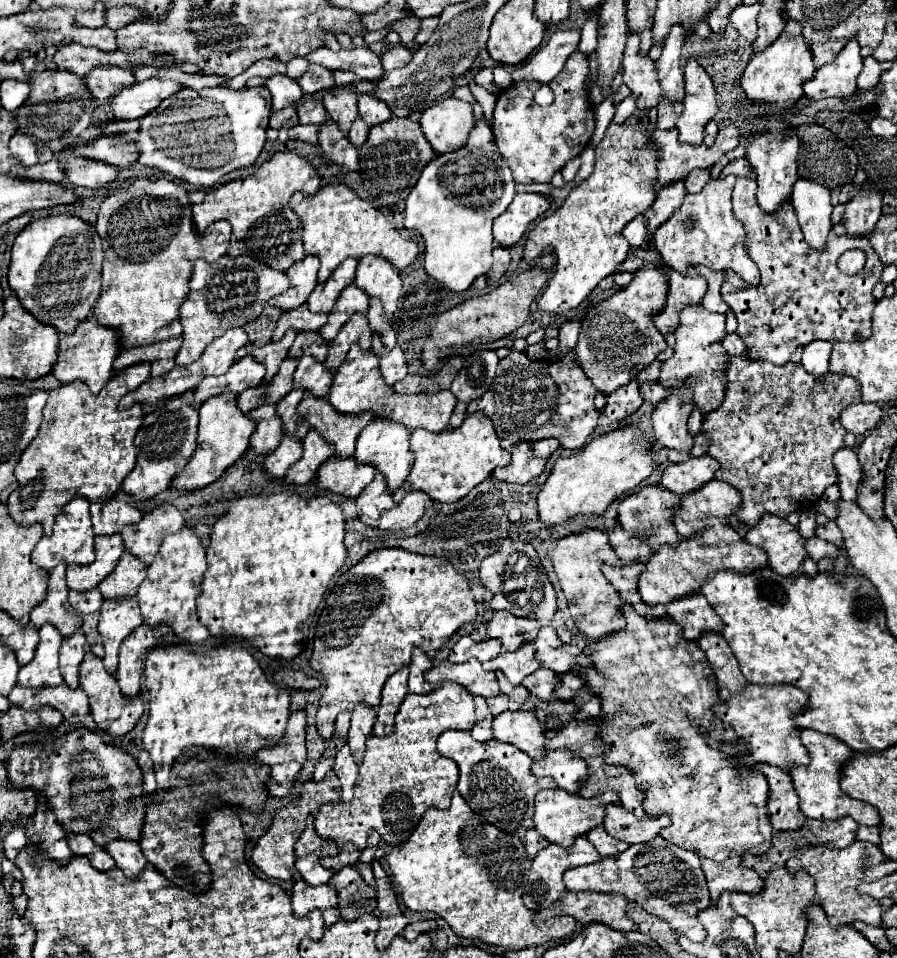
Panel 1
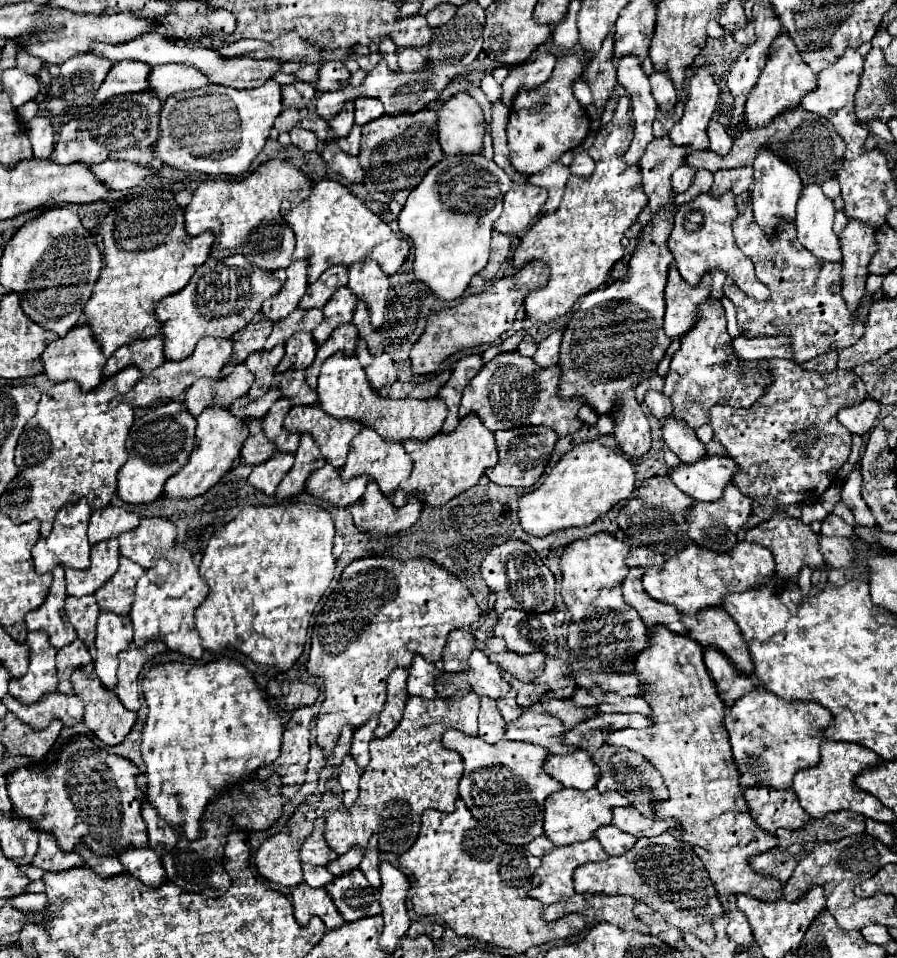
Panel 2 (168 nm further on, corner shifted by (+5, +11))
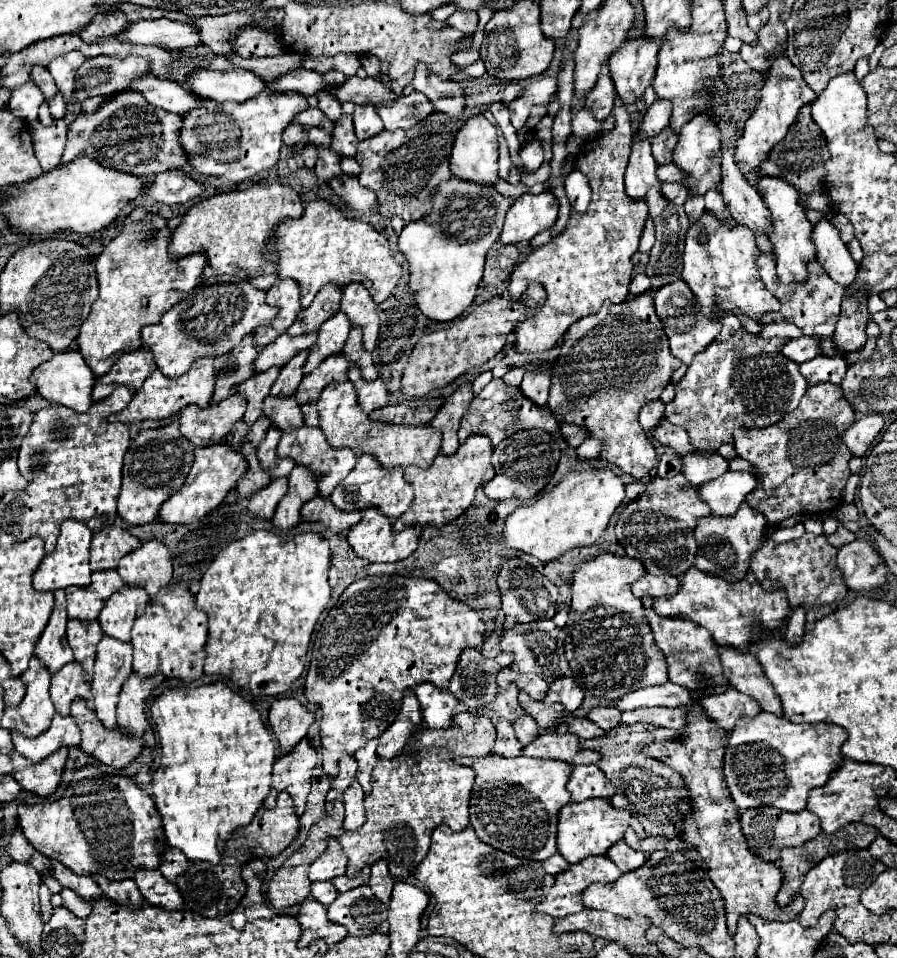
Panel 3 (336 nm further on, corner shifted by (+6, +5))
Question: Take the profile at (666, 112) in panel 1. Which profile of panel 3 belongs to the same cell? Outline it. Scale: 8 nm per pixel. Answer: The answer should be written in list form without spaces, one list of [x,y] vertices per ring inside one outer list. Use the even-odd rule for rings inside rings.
[[[668,126],[658,136],[654,136],[654,140],[650,140],[652,142],[652,154],[654,154],[658,164],[666,164],[672,160],[672,150],[674,150],[676,140],[678,140],[678,134],[674,134]]]

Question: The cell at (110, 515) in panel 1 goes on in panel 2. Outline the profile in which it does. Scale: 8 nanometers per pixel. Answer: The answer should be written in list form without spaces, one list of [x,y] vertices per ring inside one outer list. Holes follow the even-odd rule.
[[[107,506],[107,510],[97,510],[91,514],[89,522],[89,542],[97,544],[103,540],[117,538],[119,534],[139,526],[139,516],[123,508]]]

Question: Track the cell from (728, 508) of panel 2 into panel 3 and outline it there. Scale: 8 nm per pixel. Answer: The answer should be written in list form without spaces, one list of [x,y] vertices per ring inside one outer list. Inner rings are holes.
[[[742,504],[742,508],[738,508],[738,512],[730,518],[708,516],[698,520],[694,528],[694,538],[698,542],[698,554],[694,566],[726,580],[740,580],[750,568],[750,554],[756,552],[756,548],[760,548],[766,526],[768,526],[766,518],[748,504]]]

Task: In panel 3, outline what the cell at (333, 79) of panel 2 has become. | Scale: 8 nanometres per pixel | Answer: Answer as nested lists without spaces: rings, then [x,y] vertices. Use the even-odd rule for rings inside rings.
[[[352,76],[346,82],[336,84],[334,92],[340,102],[352,100],[354,104],[390,104],[396,98],[396,94],[390,92],[382,82],[374,78],[362,80],[358,76]]]

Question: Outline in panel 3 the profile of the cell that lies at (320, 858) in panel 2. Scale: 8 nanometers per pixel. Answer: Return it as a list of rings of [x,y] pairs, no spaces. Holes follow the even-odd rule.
[[[336,838],[328,842],[326,852],[310,866],[308,876],[310,880],[332,880],[334,876],[340,876],[346,872],[346,854],[342,852]]]

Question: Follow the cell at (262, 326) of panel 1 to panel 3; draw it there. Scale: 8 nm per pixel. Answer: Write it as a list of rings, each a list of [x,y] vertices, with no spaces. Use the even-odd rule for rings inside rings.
[[[250,334],[246,336],[246,340],[242,340],[242,344],[238,344],[238,348],[232,348],[230,352],[226,352],[226,356],[216,358],[216,386],[212,404],[232,396],[238,386],[254,374],[254,360],[258,352],[262,352],[262,348],[254,344],[254,334]]]

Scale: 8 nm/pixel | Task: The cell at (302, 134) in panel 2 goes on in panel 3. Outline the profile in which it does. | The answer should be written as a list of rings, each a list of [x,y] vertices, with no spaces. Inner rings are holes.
[[[306,144],[306,146],[302,146],[302,150],[300,150],[300,156],[302,156],[302,160],[304,160],[304,166],[306,166],[306,168],[314,168],[314,164],[316,164],[316,158],[318,158],[318,150],[316,150],[314,146]]]

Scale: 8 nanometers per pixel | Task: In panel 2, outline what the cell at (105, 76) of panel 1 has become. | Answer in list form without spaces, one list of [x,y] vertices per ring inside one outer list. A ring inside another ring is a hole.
[[[123,60],[111,68],[103,86],[95,94],[95,104],[115,96],[115,94],[129,94],[129,92],[149,92],[149,72],[151,66],[145,62],[131,62]]]

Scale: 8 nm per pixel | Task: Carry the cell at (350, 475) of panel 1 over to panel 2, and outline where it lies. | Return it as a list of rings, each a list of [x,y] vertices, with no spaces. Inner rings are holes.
[[[325,464],[307,478],[305,490],[311,496],[331,502],[333,506],[347,508],[359,502],[359,498],[365,494],[367,482],[369,478],[353,478],[351,482],[343,482],[339,478],[339,470],[331,470],[331,466]]]

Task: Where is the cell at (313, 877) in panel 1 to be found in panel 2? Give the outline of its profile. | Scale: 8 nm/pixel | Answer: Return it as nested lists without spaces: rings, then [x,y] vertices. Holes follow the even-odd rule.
[[[303,864],[303,872],[305,872],[305,884],[309,884],[313,888],[325,888],[333,880],[331,874],[327,874],[327,870],[323,866]]]

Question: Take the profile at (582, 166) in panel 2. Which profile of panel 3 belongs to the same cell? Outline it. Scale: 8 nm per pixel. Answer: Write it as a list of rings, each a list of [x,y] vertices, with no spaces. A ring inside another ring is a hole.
[[[572,170],[568,176],[566,176],[566,182],[564,182],[564,190],[566,190],[566,196],[572,204],[572,208],[576,212],[586,212],[588,204],[590,204],[590,196],[592,196],[592,190],[590,190],[590,184],[588,184],[588,178],[580,172],[580,170]]]

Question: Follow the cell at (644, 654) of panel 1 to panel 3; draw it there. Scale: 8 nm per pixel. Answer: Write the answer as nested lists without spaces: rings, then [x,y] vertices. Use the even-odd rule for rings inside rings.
[[[690,692],[692,696],[692,704],[684,706],[686,708],[686,724],[682,726],[682,734],[678,740],[666,740],[666,742],[654,742],[644,746],[640,752],[646,756],[652,756],[668,766],[672,766],[684,780],[684,788],[690,794],[690,806],[692,810],[686,814],[686,818],[682,820],[682,832],[680,838],[690,846],[695,848],[702,862],[702,868],[706,870],[706,874],[710,876],[710,880],[714,882],[714,886],[720,890],[724,902],[726,902],[726,920],[728,920],[728,930],[734,934],[736,932],[736,924],[734,920],[738,920],[738,916],[742,914],[758,914],[766,920],[794,920],[798,918],[798,914],[804,908],[804,900],[802,898],[794,898],[786,908],[780,908],[776,904],[776,894],[780,890],[780,882],[782,882],[782,870],[778,864],[768,864],[766,860],[758,860],[758,856],[754,856],[754,852],[750,852],[746,838],[742,834],[742,826],[740,826],[740,812],[734,804],[734,800],[730,798],[728,790],[726,790],[726,782],[724,782],[724,750],[726,750],[726,730],[718,728],[716,720],[710,720],[704,712],[704,708],[700,708],[700,692]]]

